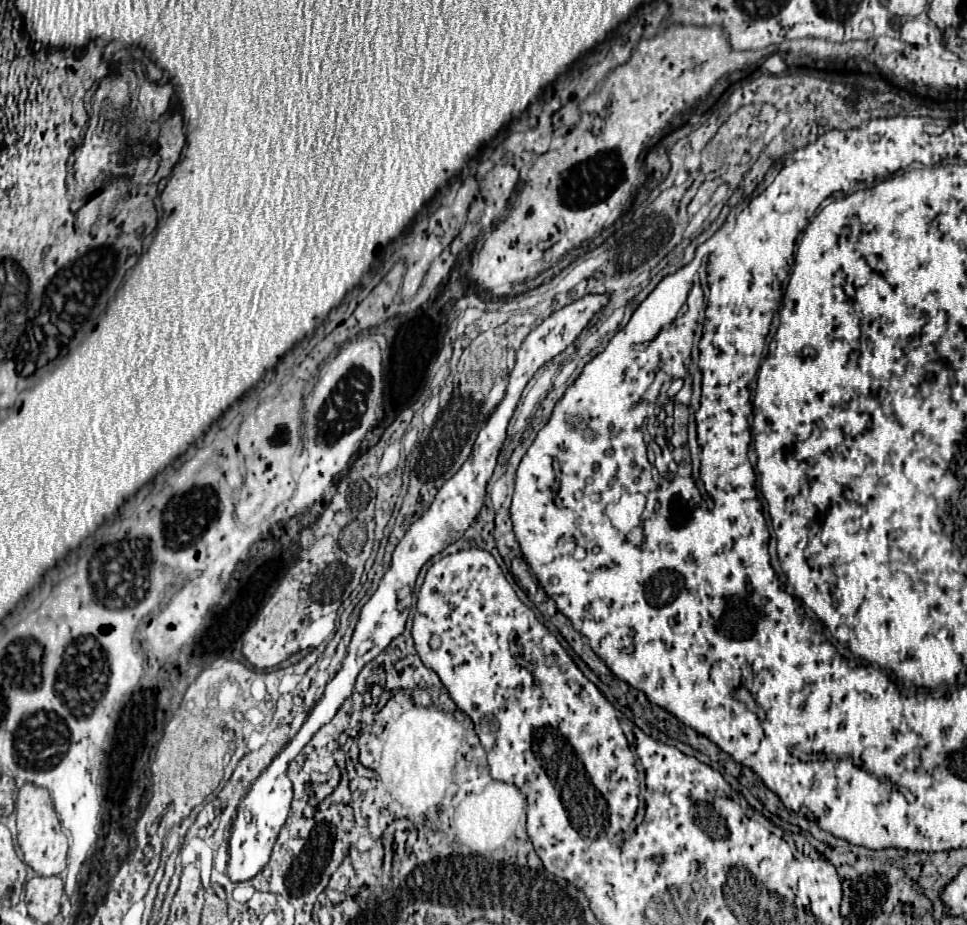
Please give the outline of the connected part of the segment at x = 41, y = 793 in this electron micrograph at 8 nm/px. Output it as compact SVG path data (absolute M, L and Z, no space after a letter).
M35 785L19 787L15 813L17 813L17 841L23 851L23 861L37 875L43 875L43 877L63 873L67 869L69 843L67 843L67 835L63 833L63 827L57 819L49 793L43 787L35 787Z

